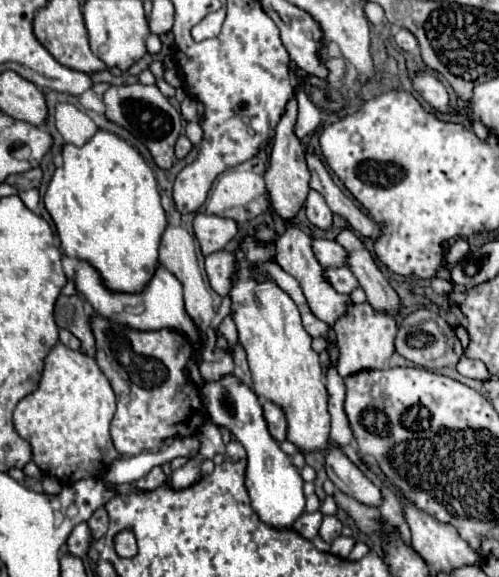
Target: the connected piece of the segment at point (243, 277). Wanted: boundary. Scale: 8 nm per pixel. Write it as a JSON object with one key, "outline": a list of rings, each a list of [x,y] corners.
{"outline":[[[246,238],[240,246],[246,248],[246,252],[242,252],[238,248],[236,256],[238,256],[238,276],[234,280],[234,288],[230,290],[230,298],[232,298],[232,316],[234,322],[238,326],[238,336],[240,336],[240,344],[244,346],[246,354],[248,354],[248,364],[250,364],[250,372],[252,372],[252,382],[254,382],[254,392],[256,396],[264,396],[270,402],[274,402],[276,406],[282,408],[286,422],[288,422],[288,434],[286,440],[296,444],[302,452],[314,452],[314,450],[324,450],[328,446],[330,440],[330,414],[328,414],[328,394],[326,394],[326,386],[324,386],[324,376],[322,376],[322,368],[320,368],[320,360],[318,354],[312,350],[310,342],[310,334],[302,328],[302,320],[300,320],[300,312],[294,304],[294,300],[276,286],[274,280],[266,280],[266,282],[254,282],[252,280],[252,272],[250,272],[250,264],[254,262],[268,262],[272,256],[276,256],[274,244],[256,244],[254,238]]]}

